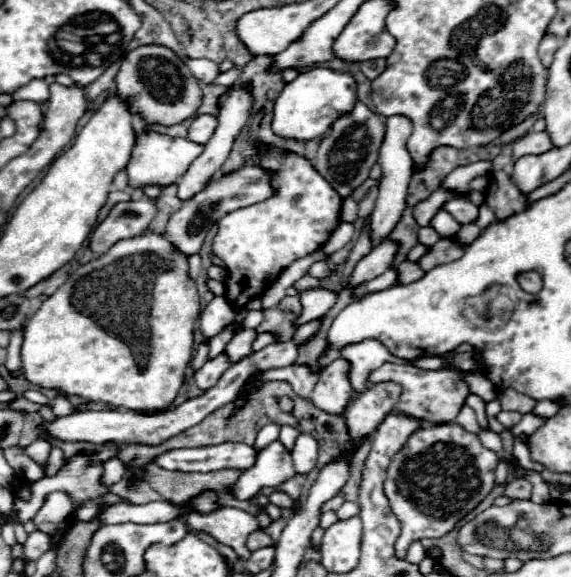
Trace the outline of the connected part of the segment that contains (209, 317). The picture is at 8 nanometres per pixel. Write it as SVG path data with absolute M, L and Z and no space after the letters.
M215 297L201 313L201 329L213 329L213 337L233 321L235 309L227 297Z

